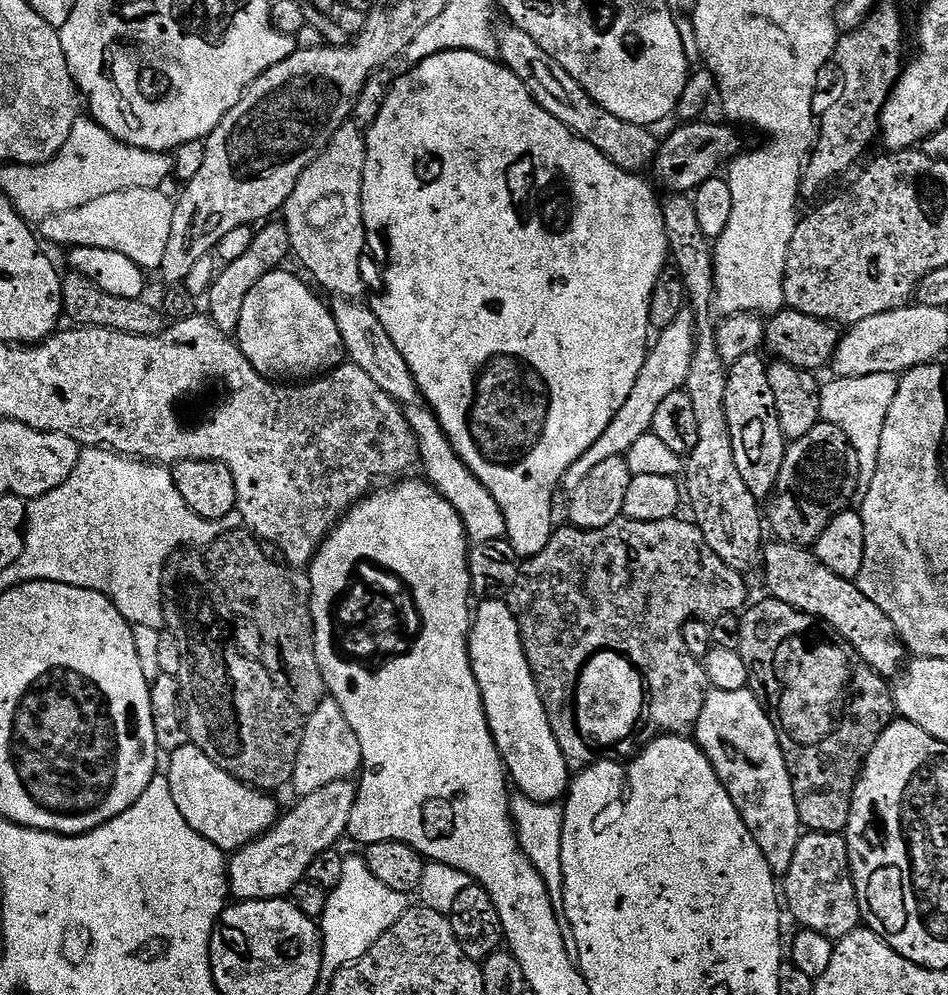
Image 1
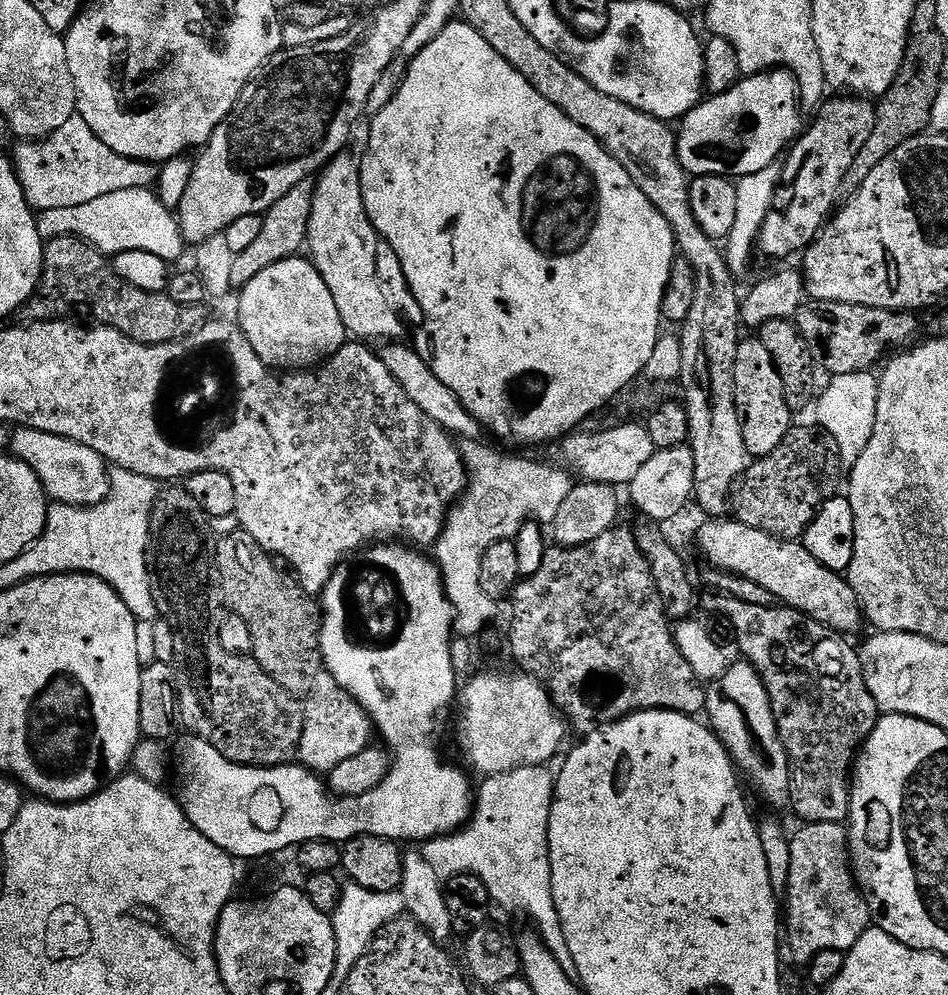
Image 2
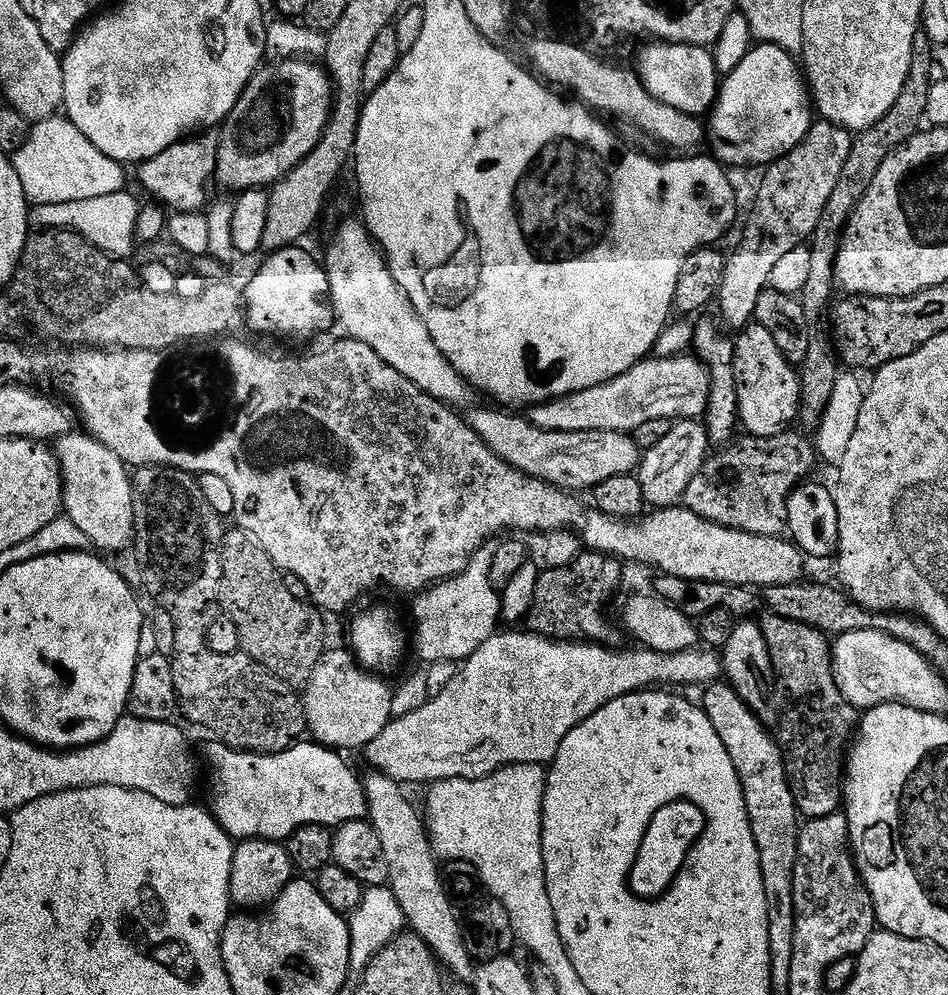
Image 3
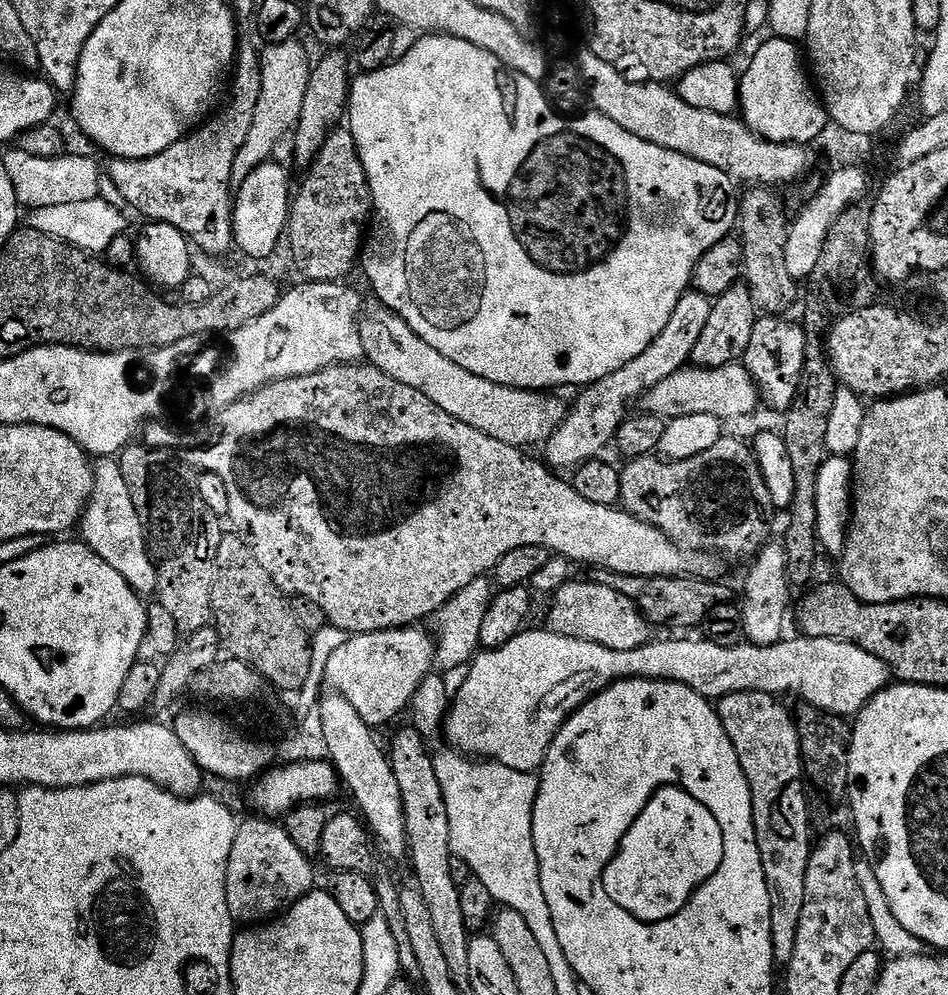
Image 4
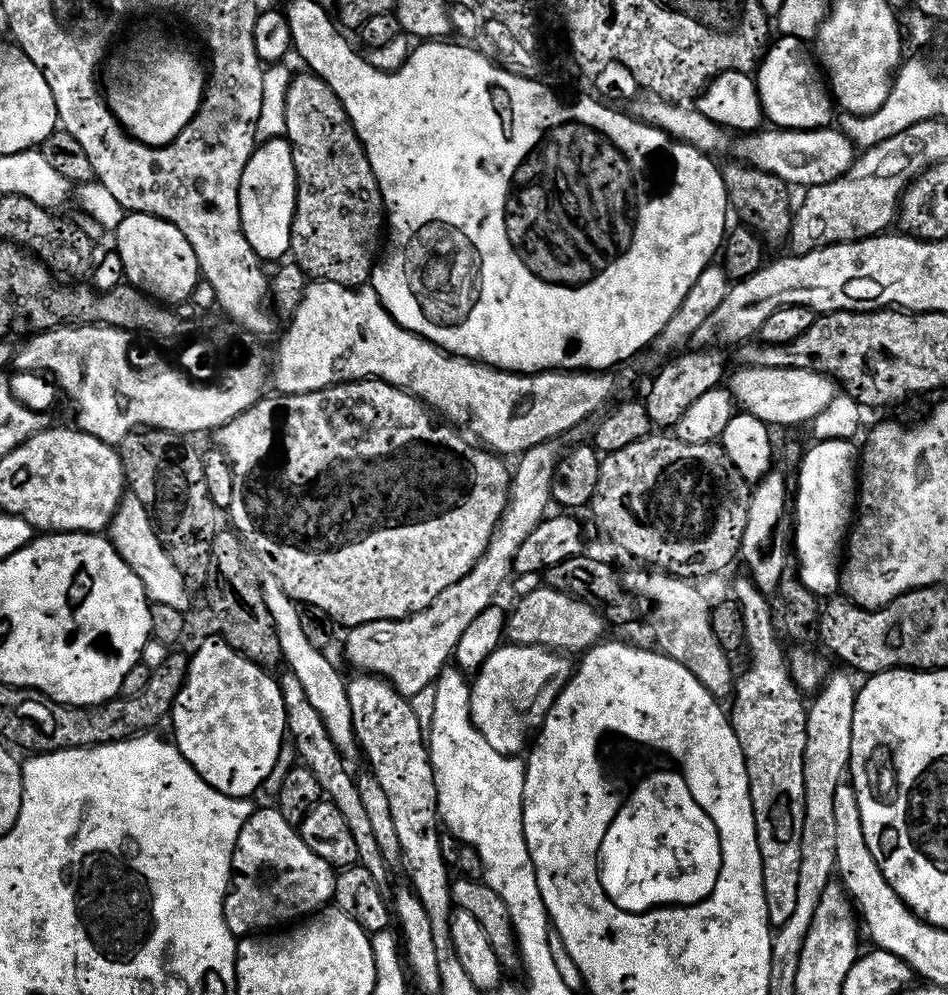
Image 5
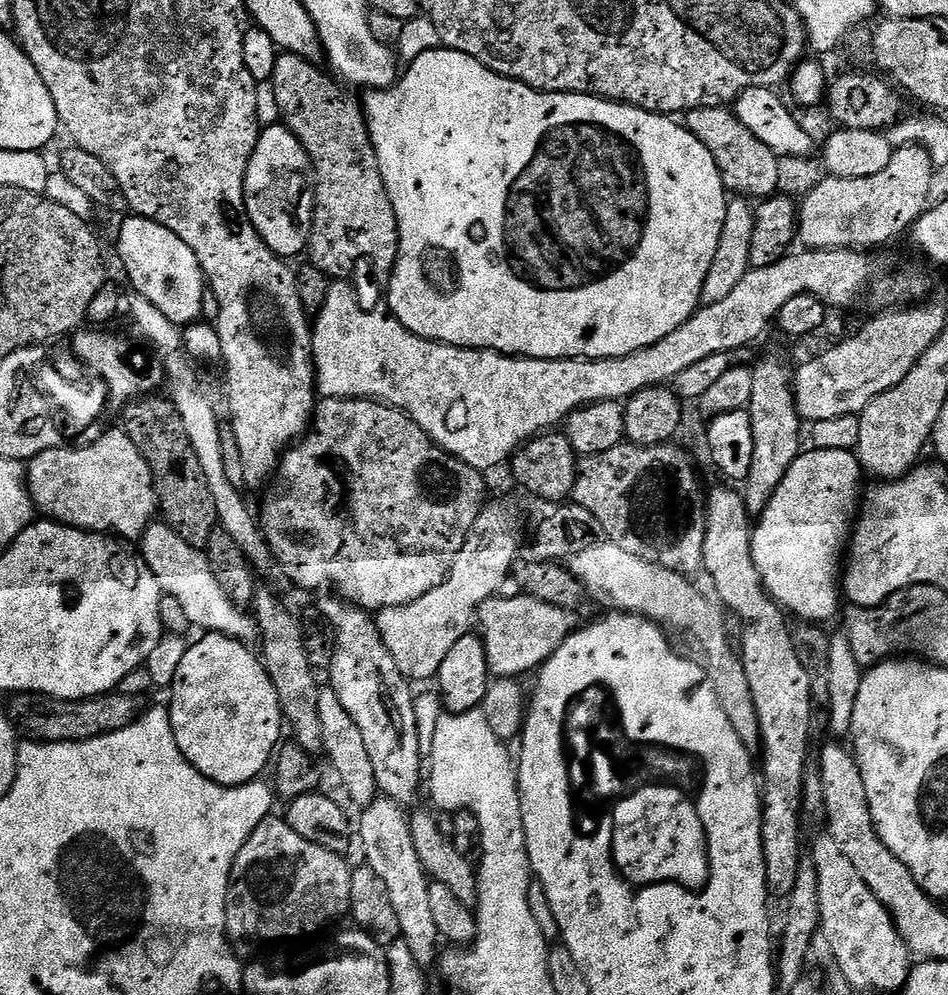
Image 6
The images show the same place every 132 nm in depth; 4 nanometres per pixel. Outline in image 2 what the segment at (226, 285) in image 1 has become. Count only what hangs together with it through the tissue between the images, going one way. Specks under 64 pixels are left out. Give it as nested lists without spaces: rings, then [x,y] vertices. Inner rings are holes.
[[[311,179],[298,182],[298,186],[290,190],[290,194],[285,194],[279,202],[274,202],[274,206],[270,206],[268,212],[263,213],[264,221],[258,239],[248,249],[235,253],[233,258],[230,279],[233,289],[245,288],[250,278],[254,278],[254,274],[262,274],[262,270],[266,270],[266,266],[274,266],[274,262],[288,260],[307,245],[315,189],[315,183]]]

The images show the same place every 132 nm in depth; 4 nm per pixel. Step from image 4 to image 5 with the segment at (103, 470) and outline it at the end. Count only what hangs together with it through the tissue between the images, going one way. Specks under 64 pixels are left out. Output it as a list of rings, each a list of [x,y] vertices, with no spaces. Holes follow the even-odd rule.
[[[125,495],[124,501],[118,506],[116,517],[110,525],[110,539],[120,557],[130,566],[130,570],[134,570],[138,578],[142,578],[142,586],[152,604],[170,606],[171,609],[185,614],[191,613],[193,589],[189,588],[187,582],[184,581],[182,570],[174,566],[170,554],[158,538],[146,506],[142,506],[142,502],[138,502],[136,496]]]

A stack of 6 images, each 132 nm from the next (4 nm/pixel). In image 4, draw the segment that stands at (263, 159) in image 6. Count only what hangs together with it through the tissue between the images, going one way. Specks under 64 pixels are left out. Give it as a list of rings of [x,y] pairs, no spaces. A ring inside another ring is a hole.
[[[275,162],[264,163],[252,174],[240,189],[234,192],[232,209],[232,239],[252,260],[264,260],[279,244],[288,227],[290,215],[290,188],[288,172]]]

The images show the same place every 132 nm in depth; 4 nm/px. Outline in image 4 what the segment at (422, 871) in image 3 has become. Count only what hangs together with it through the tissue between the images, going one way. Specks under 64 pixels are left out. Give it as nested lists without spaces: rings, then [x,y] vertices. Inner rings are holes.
[[[335,690],[323,693],[320,699],[321,728],[328,745],[328,758],[341,781],[354,794],[359,813],[373,836],[377,849],[390,857],[403,859],[407,853],[405,811],[398,778],[394,775],[391,759],[380,748],[371,725],[359,717],[354,706]]]

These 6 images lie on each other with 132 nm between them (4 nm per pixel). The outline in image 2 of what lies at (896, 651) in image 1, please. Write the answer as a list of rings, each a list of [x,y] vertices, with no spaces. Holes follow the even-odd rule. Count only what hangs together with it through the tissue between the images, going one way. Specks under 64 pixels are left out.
[[[712,518],[700,528],[700,533],[696,536],[696,544],[700,547],[700,552],[712,563],[713,569],[730,572],[734,576],[750,578],[750,582],[758,582],[762,590],[770,590],[773,601],[781,605],[798,610],[806,614],[811,620],[817,620],[820,624],[827,624],[835,632],[849,634],[856,632],[862,624],[862,613],[860,603],[854,594],[854,590],[848,585],[847,579],[839,572],[831,572],[810,550],[804,548],[803,543],[795,540],[779,540],[778,537],[770,535],[762,530],[754,530],[750,526],[741,524],[735,518]]]

